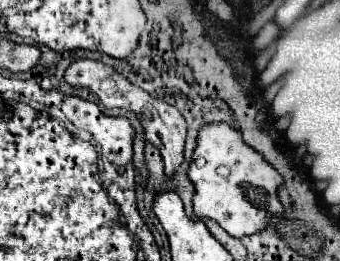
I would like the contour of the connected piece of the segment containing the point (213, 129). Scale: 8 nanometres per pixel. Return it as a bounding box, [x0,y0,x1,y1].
[188,123,282,237]

